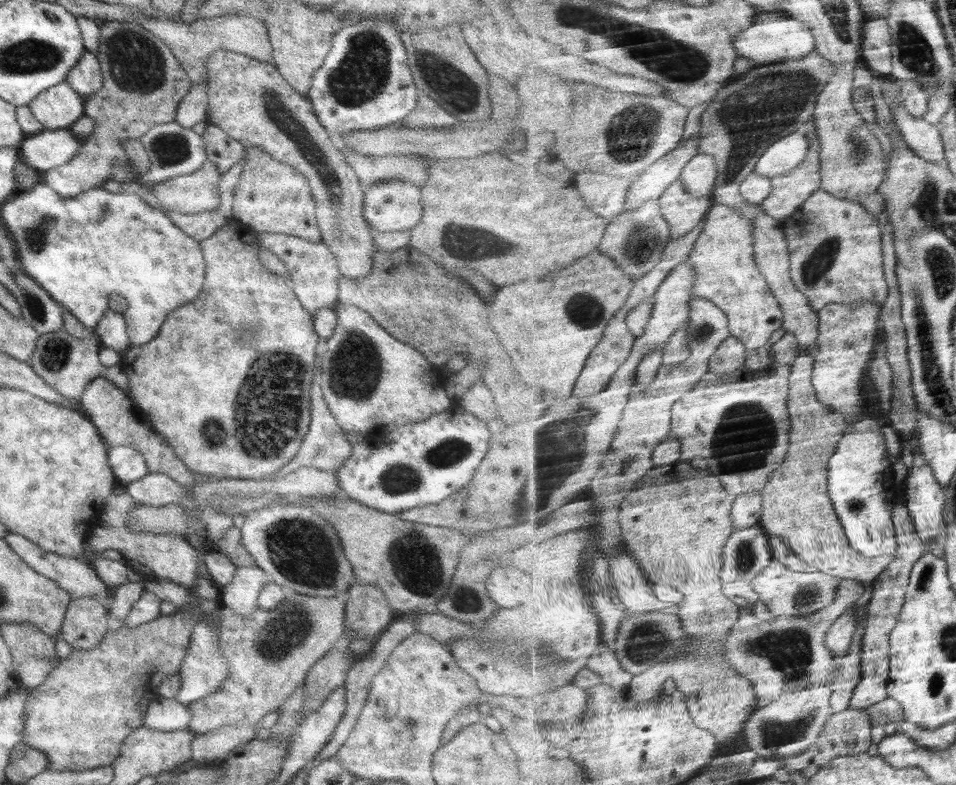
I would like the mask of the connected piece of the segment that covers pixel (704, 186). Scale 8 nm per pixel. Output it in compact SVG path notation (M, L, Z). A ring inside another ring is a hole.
M700 153L684 169L681 181L692 196L708 196L715 189L719 166L715 156Z

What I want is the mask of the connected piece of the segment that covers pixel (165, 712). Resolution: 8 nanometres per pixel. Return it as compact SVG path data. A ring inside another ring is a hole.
M171 700L150 701L143 724L150 730L172 732L184 730L190 726L191 712L186 704Z

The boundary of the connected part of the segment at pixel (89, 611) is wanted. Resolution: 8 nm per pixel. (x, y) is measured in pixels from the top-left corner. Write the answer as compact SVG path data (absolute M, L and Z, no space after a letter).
M86 597L71 600L64 615L63 626L59 636L64 642L70 643L74 649L88 650L94 648L107 632L119 629L122 623L106 614L98 599Z

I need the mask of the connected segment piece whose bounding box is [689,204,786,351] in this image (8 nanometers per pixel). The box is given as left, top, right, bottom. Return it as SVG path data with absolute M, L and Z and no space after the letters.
M716 204L707 215L706 228L702 234L689 256L689 260L692 260L697 268L698 275L693 292L697 297L713 300L720 308L725 309L729 315L731 332L746 344L748 351L765 347L772 338L772 334L784 326L786 313L784 304L781 304L776 292L773 292L772 285L765 279L757 263L757 239L754 235L756 228L754 228L753 220L744 213L738 213L736 209Z

